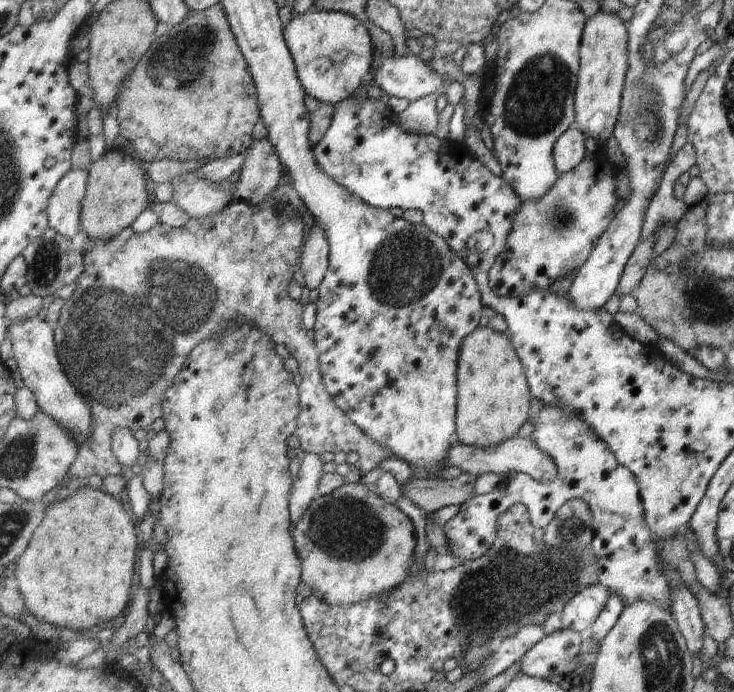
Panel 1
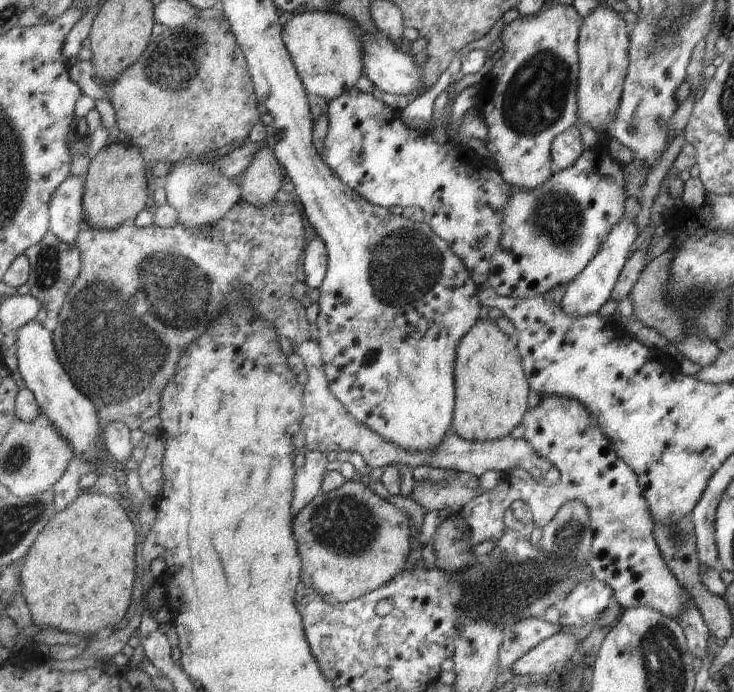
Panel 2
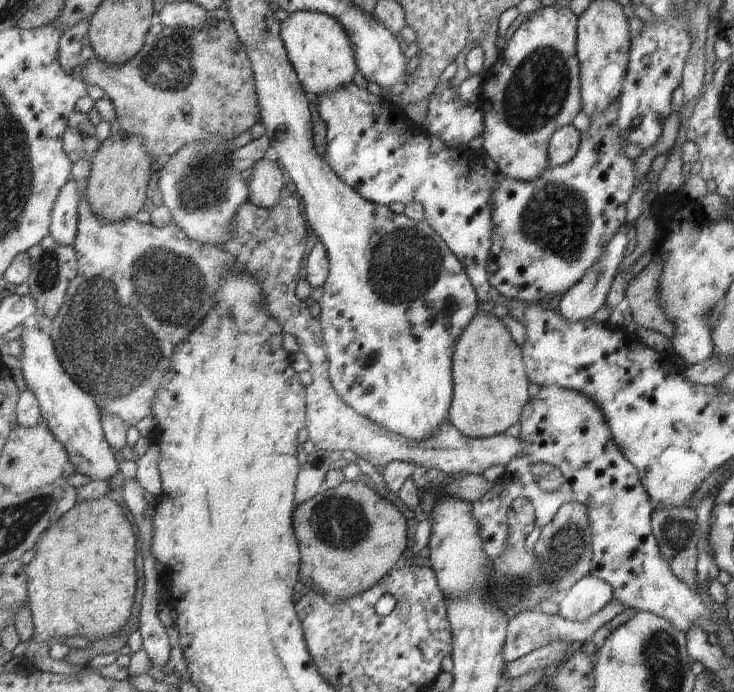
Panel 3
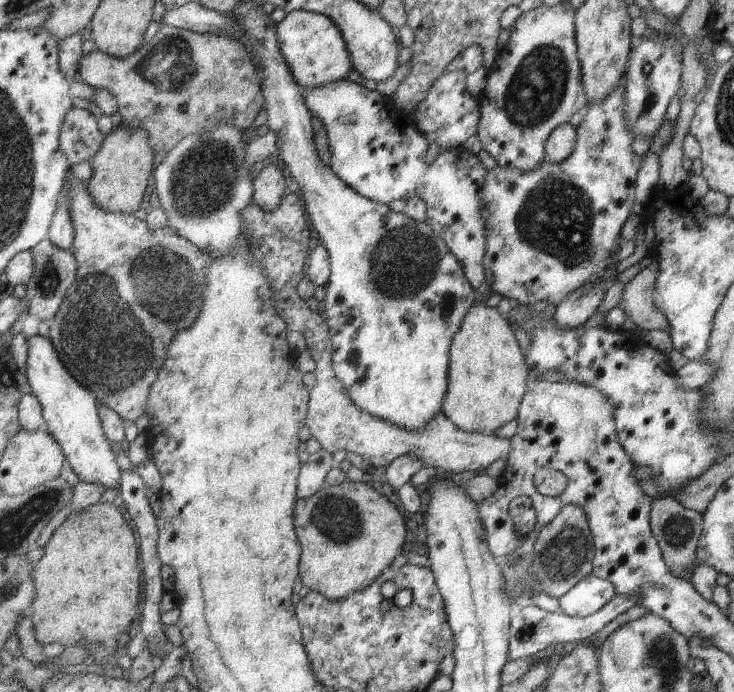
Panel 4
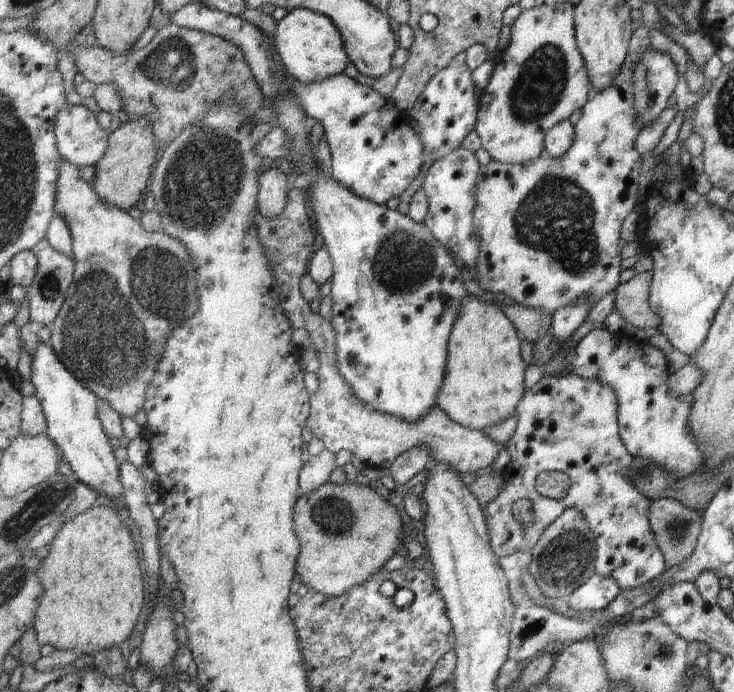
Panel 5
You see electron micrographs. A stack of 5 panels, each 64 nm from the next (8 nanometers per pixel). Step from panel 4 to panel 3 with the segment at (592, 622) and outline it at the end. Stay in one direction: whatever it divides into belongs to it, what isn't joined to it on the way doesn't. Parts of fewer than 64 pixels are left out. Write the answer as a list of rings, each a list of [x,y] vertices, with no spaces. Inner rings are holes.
[[[612,599],[609,600],[599,612],[591,614],[589,618],[585,618],[581,620],[581,622],[571,622],[571,620],[561,618],[559,614],[551,615],[541,609],[525,610],[525,612],[521,612],[521,614],[510,619],[510,623],[508,624],[508,641],[507,644],[505,644],[505,662],[506,664],[511,664],[511,662],[519,660],[521,657],[527,656],[540,648],[545,648],[545,646],[549,646],[551,642],[557,642],[557,640],[566,643],[575,643],[578,646],[588,646],[590,635],[624,609],[625,606],[623,606],[623,604],[619,604],[617,600]]]

